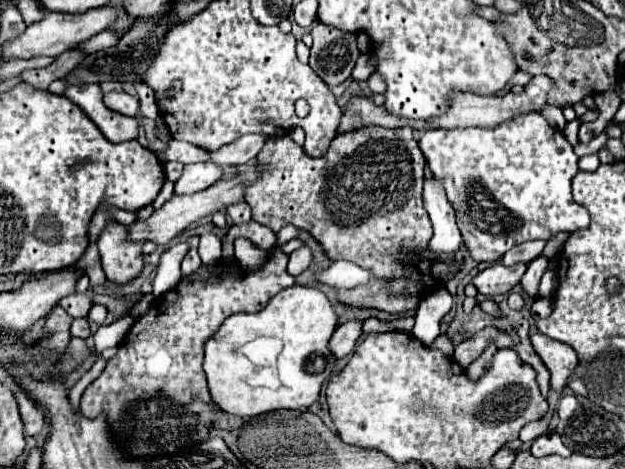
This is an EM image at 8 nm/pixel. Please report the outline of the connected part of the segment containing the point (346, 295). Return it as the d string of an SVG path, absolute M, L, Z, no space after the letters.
M370 126L364 130L340 134L330 142L330 148L320 158L310 158L302 146L298 145L288 134L280 138L268 138L264 148L258 154L258 162L266 164L262 178L250 186L246 194L246 202L252 208L252 218L258 224L264 224L278 232L286 224L294 224L300 230L310 232L328 252L332 260L350 260L358 266L364 266L376 274L376 278L396 278L406 276L410 278L410 298L404 296L388 296L380 282L358 286L356 290L336 290L338 300L350 306L368 306L378 308L390 314L414 310L418 300L426 288L434 286L434 282L422 282L420 272L416 276L410 274L408 268L402 264L416 264L420 254L426 254L426 260L444 260L454 262L454 258L434 258L428 252L426 244L432 238L432 224L422 204L422 180L424 180L424 154L420 152L414 130L412 128L396 128L386 130L378 126Z

